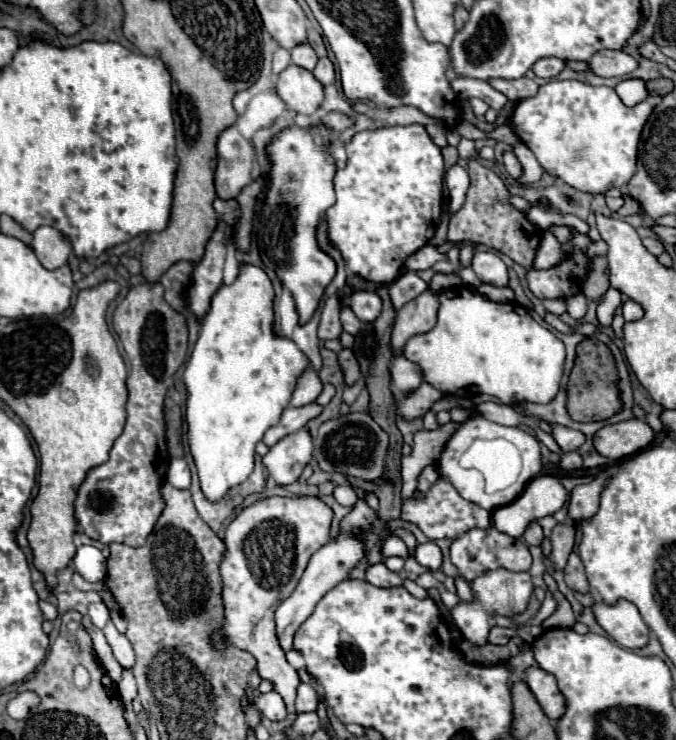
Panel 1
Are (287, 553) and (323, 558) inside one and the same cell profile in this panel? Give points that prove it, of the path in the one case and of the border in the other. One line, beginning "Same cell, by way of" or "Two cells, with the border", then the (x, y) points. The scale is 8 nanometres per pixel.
Two cells, with the border (278, 607), (284, 599), (288, 599), (294, 592), (298, 581), (300, 581), (306, 570), (310, 557), (320, 547), (329, 543), (332, 537)

